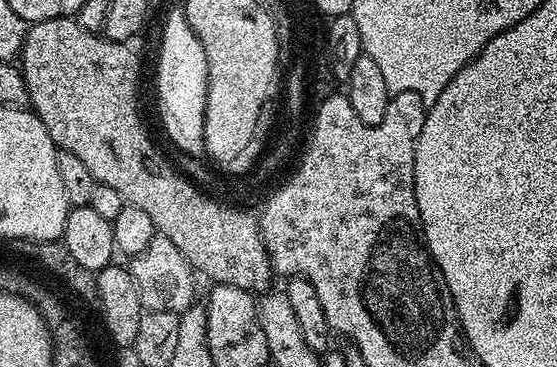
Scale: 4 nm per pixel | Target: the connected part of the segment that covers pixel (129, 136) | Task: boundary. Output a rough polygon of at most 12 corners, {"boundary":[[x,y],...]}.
{"boundary":[[73,17],[20,69],[59,150],[144,208],[201,277],[269,291],[254,222],[146,135],[138,58]]}

